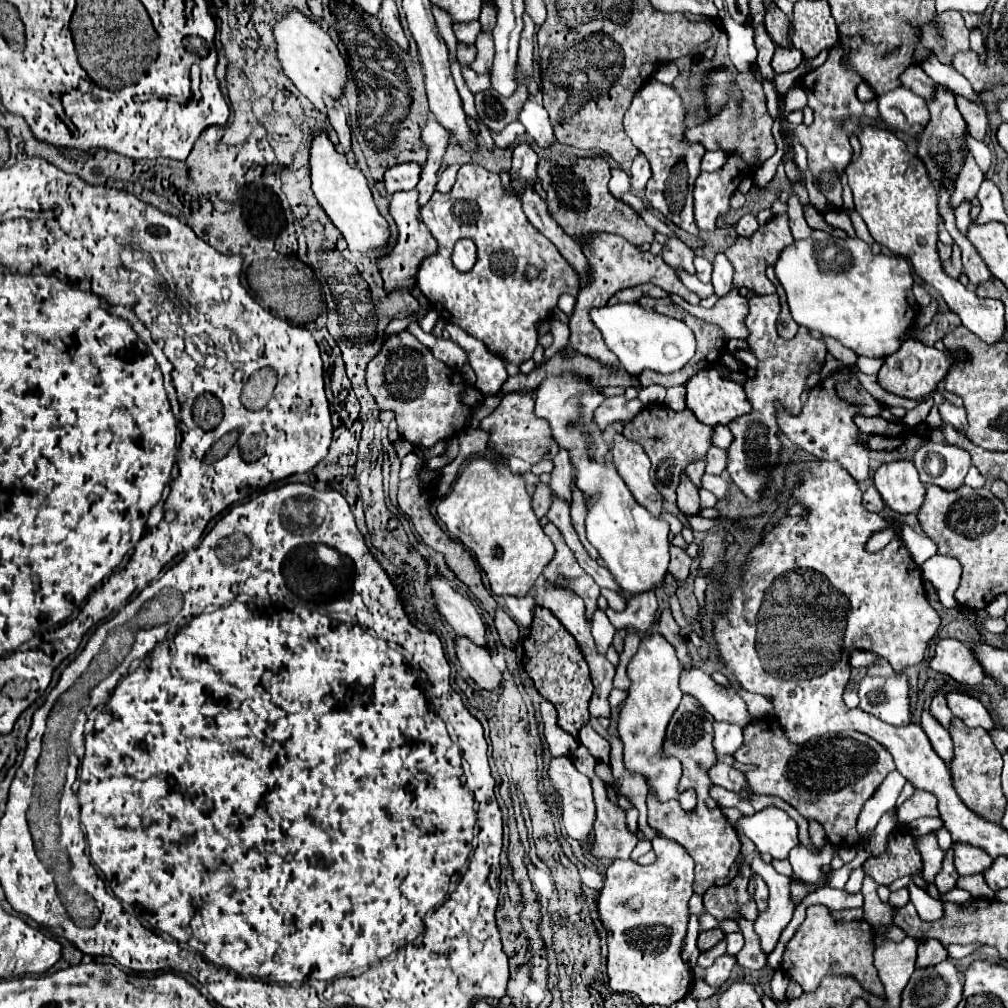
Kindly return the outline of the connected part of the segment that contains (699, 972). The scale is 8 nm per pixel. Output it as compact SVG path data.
M722 955L722 957L718 957L718 959L714 961L712 967L708 967L708 969L694 967L692 973L694 973L696 979L704 979L704 981L706 981L708 985L712 985L712 987L720 987L720 985L724 985L724 983L728 981L730 971L732 971L734 965L736 965L736 957Z

